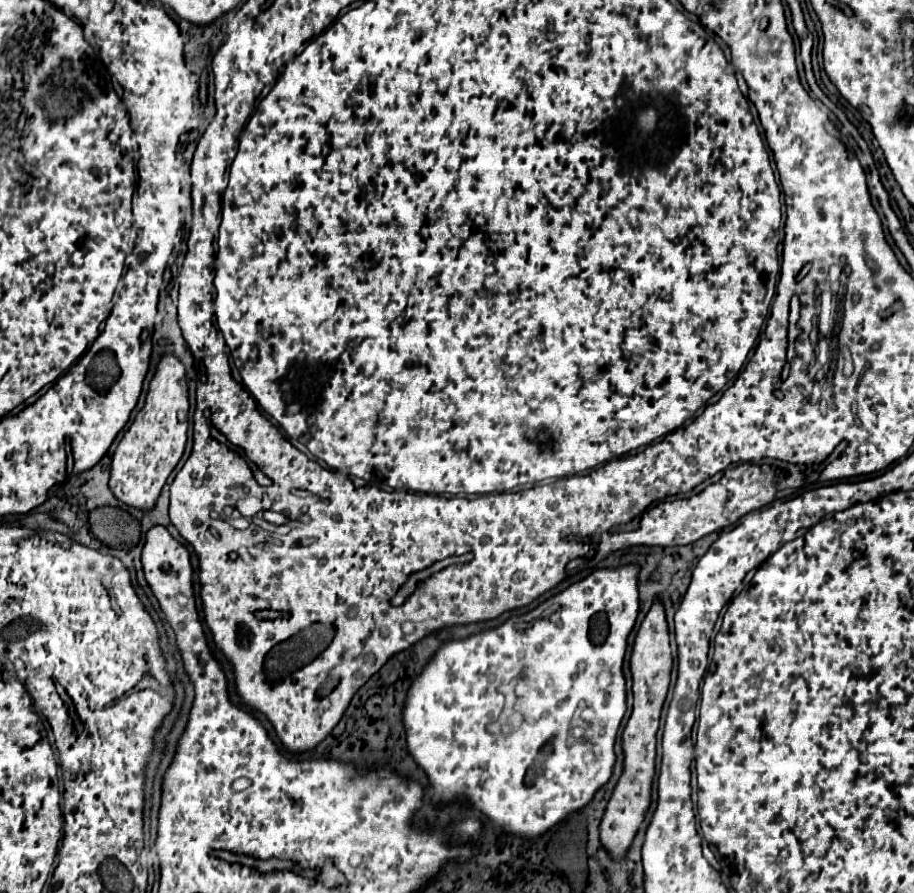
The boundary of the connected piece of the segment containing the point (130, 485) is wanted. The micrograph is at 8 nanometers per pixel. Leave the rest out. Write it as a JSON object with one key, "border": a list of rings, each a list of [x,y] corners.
{"border":[[[163,353],[161,361],[157,363],[157,371],[149,383],[145,407],[137,413],[133,425],[119,441],[117,451],[113,455],[109,487],[119,501],[143,511],[155,505],[161,487],[165,485],[169,473],[175,469],[185,451],[189,427],[187,411],[189,401],[185,365],[177,359],[177,355]]]}

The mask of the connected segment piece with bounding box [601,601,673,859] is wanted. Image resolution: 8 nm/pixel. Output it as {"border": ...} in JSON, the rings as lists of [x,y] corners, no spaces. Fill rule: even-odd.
{"border":[[[659,601],[653,603],[651,611],[643,619],[637,639],[633,643],[629,669],[633,677],[633,713],[625,725],[623,731],[623,775],[619,777],[613,795],[609,799],[609,805],[605,809],[603,821],[601,821],[601,843],[605,849],[613,855],[613,859],[625,857],[625,851],[629,849],[645,811],[651,803],[651,783],[655,775],[655,735],[659,729],[659,717],[661,707],[667,697],[669,689],[669,675],[673,667],[673,655],[669,647],[669,631],[665,621],[665,611]]]}

